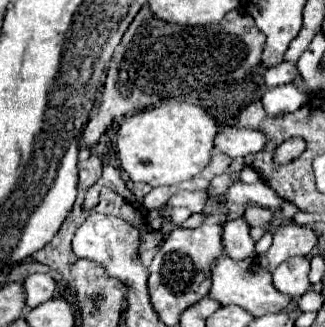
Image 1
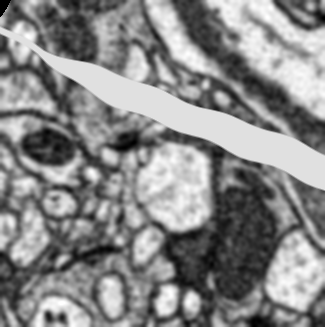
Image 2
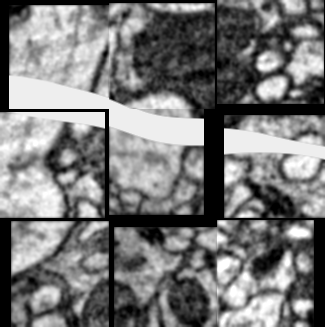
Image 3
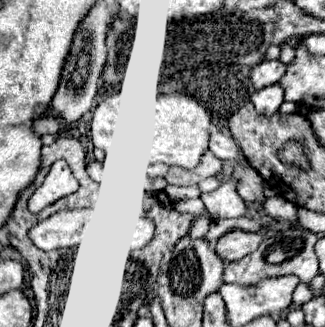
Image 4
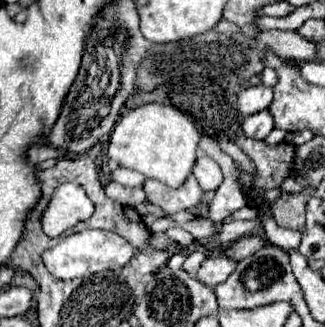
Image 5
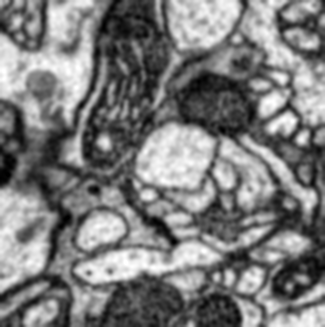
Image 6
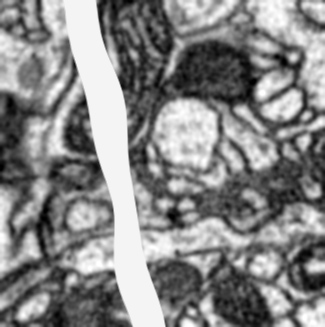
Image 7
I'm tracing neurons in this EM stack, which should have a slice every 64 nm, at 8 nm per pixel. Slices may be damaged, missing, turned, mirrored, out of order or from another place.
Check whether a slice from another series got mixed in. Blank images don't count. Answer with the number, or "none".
none

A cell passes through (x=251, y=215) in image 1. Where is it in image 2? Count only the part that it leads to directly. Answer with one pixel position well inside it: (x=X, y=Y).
(x=79, y=228)

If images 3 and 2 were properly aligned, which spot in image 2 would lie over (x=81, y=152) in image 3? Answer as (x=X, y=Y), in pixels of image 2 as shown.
(x=218, y=101)

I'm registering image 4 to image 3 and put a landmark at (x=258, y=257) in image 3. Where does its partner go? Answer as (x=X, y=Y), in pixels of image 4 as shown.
(x=281, y=239)

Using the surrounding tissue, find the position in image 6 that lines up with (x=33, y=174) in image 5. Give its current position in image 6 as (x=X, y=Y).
(x=68, y=196)

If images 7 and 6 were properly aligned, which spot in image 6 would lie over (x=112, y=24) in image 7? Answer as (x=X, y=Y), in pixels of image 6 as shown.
(x=106, y=41)

